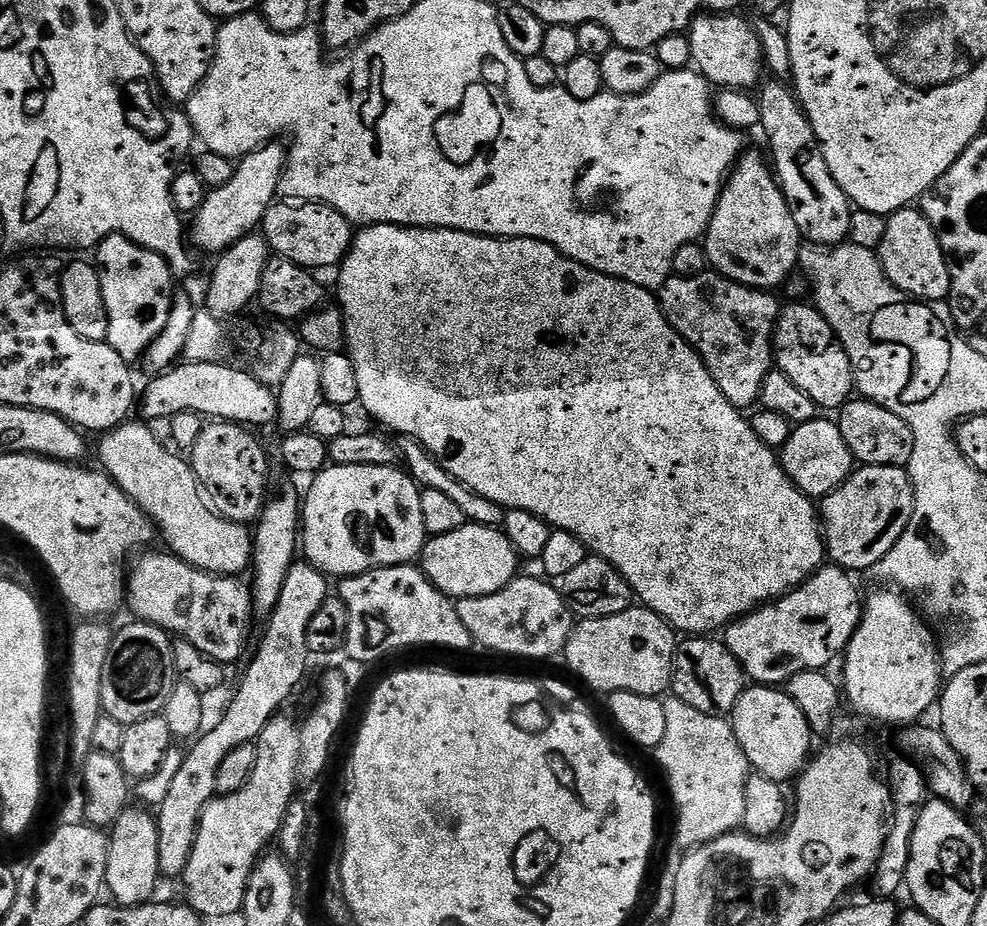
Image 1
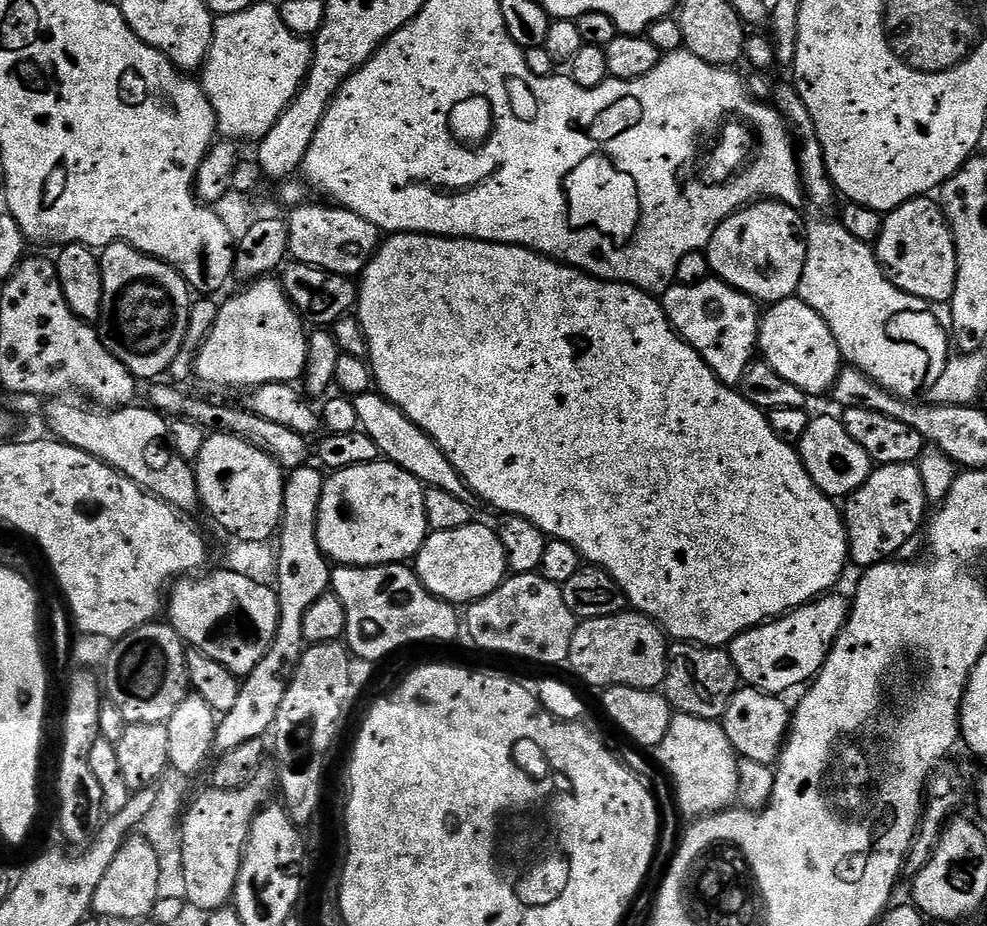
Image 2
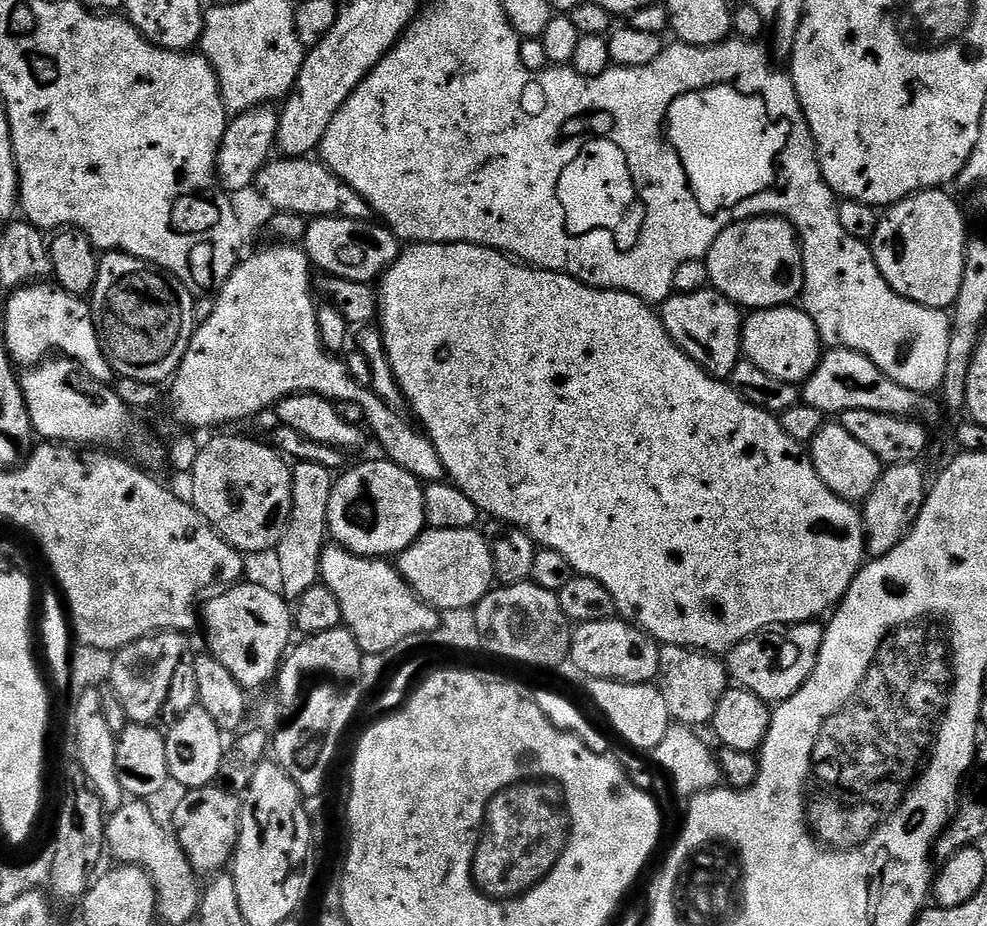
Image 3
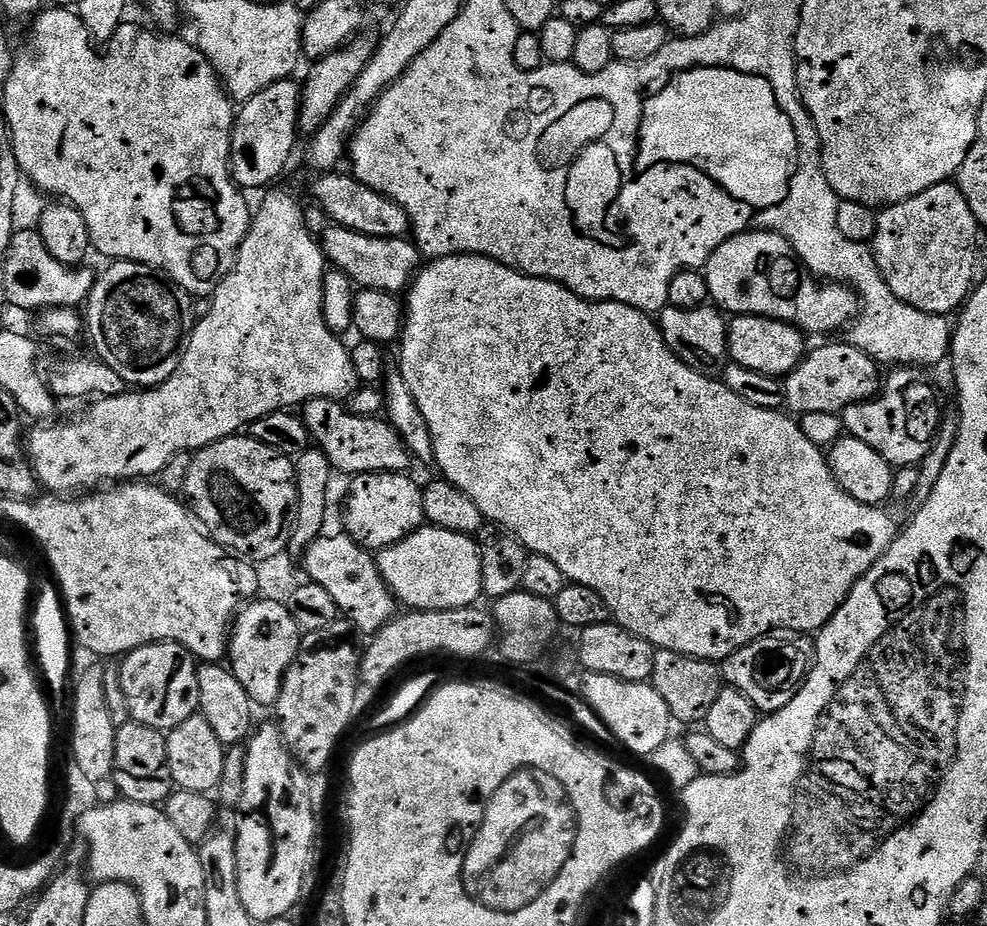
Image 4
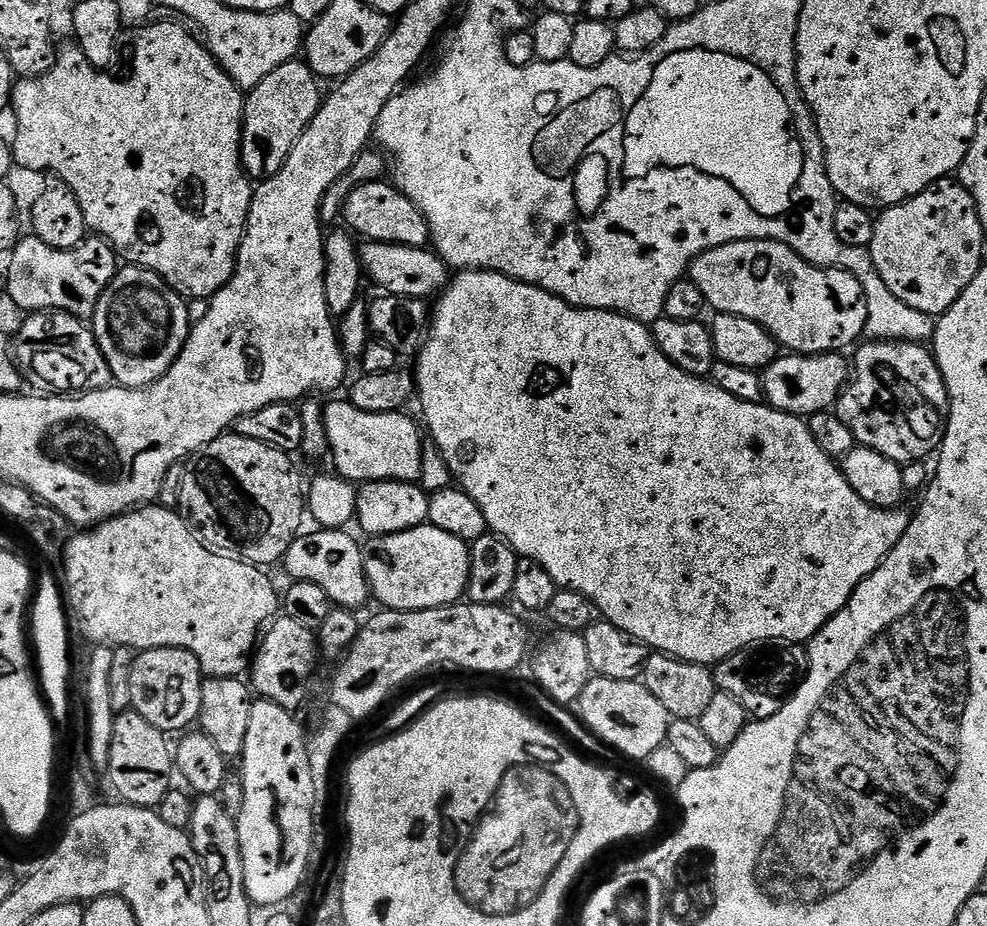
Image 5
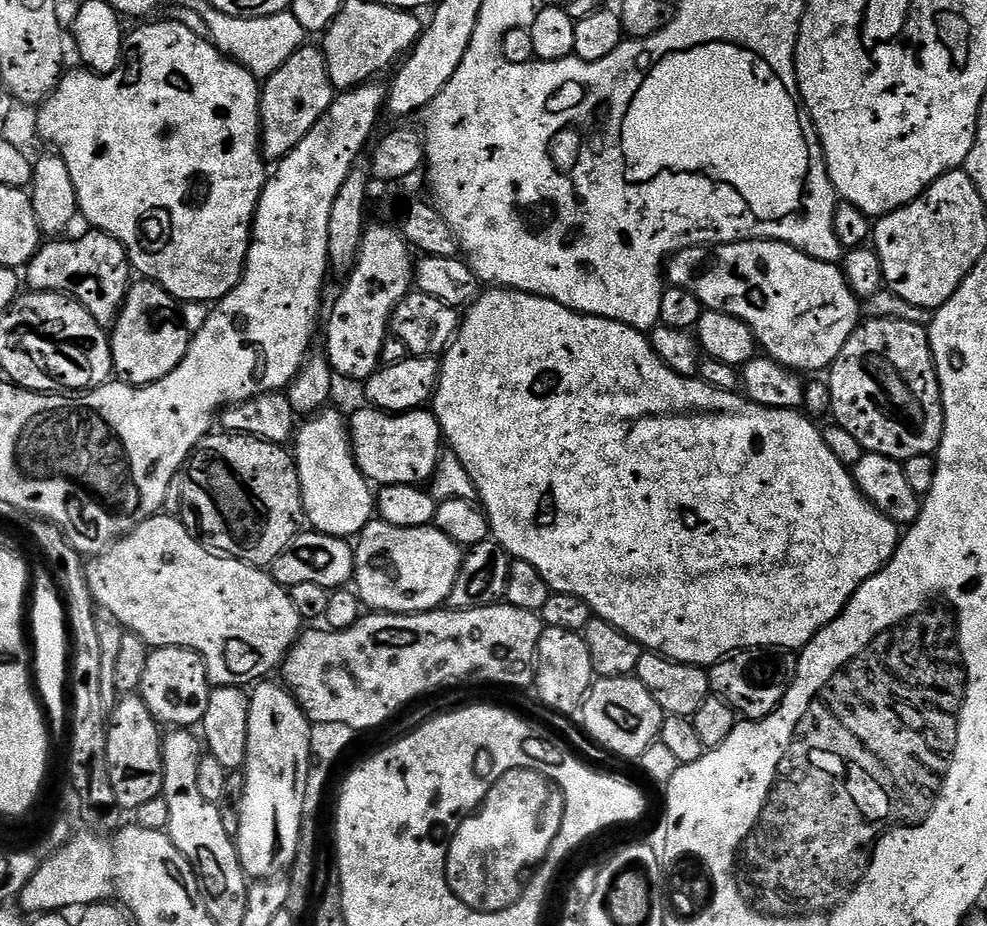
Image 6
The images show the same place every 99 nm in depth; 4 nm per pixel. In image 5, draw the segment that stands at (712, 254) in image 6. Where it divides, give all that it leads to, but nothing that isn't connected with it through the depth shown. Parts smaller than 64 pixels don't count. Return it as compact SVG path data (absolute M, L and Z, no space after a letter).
M735 240L717 248L711 248L709 252L703 252L699 258L692 261L690 265L690 279L696 283L698 290L702 290L705 305L713 313L725 312L726 314L734 314L742 318L750 318L750 322L758 322L758 326L766 329L781 349L787 350L792 354L820 356L824 352L843 353L845 351L844 348L850 347L849 349L851 349L865 335L864 327L868 317L868 303L864 297L862 282L858 282L858 278L854 278L848 272L843 272L840 268L817 268L815 264L808 264L790 246L779 244L776 240Z

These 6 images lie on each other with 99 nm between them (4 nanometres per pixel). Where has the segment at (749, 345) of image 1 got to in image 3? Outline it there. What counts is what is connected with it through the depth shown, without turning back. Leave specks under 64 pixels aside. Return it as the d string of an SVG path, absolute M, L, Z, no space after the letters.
M711 287L694 294L678 292L659 305L658 315L670 338L701 370L717 378L731 377L734 366L742 359L740 339L744 329L744 316L733 300L726 299Z

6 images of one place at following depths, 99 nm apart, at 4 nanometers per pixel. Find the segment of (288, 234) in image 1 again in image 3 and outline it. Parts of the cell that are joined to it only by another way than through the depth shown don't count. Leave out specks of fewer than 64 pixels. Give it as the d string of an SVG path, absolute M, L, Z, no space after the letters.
M318 216L307 221L308 229L302 241L309 265L329 272L336 280L349 280L359 284L379 281L384 271L398 259L401 241L383 223L368 220L351 220L337 216Z

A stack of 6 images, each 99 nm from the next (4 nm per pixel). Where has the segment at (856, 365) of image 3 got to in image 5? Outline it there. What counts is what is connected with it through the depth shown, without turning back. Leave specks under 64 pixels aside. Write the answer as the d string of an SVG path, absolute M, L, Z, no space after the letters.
M824 352L820 356L777 355L776 361L762 372L768 407L801 418L831 409L850 379L850 364L844 358L838 352Z

